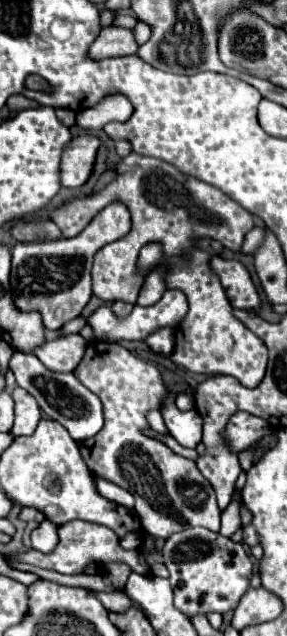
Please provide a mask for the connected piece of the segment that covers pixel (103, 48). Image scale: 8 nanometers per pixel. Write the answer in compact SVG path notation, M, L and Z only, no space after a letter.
M105 27L101 35L95 39L95 43L89 49L89 55L93 59L105 59L105 57L123 57L123 55L133 55L137 53L139 43L135 41L133 29L125 27Z

